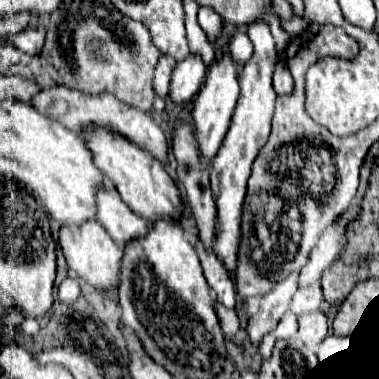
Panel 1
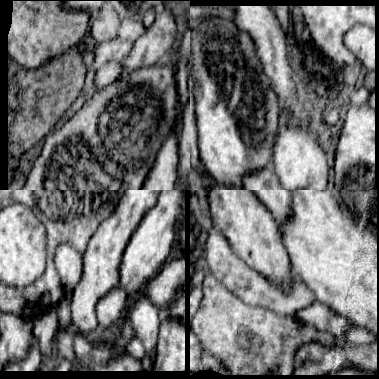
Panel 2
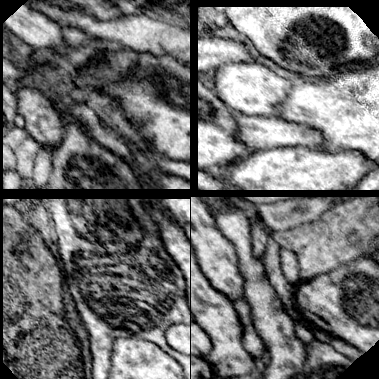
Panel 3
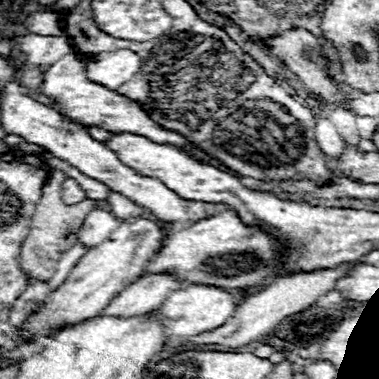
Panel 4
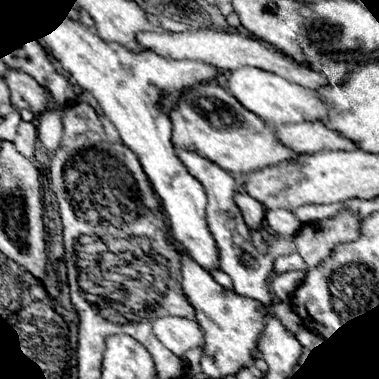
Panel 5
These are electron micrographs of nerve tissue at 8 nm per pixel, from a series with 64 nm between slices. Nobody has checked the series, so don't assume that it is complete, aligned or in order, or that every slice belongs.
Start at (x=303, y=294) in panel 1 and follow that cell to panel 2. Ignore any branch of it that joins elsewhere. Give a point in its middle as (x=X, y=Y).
(x=114, y=50)

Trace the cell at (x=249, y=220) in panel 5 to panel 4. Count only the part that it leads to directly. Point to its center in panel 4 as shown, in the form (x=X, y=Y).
(x=124, y=208)

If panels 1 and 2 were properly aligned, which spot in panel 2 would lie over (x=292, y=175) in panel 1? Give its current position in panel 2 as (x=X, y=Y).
(x=94, y=184)

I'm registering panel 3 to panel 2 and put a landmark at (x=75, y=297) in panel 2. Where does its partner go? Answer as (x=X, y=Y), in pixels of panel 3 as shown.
(x=221, y=354)

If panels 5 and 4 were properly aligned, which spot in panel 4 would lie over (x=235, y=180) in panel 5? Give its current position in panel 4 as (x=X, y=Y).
(x=160, y=225)

